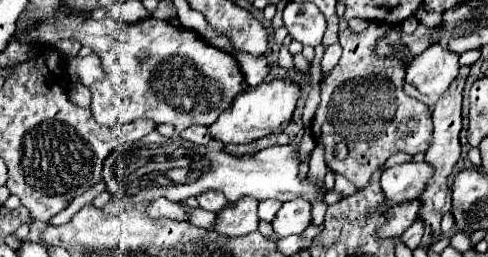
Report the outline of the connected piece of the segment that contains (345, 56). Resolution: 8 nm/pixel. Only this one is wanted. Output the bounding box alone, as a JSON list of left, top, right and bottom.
[312,21,432,189]

